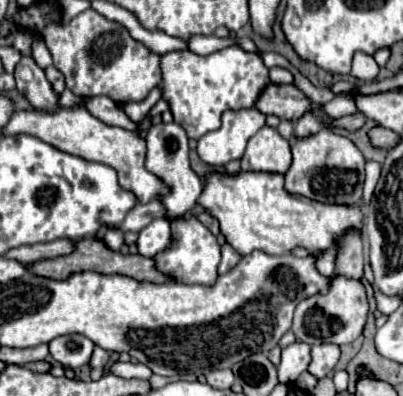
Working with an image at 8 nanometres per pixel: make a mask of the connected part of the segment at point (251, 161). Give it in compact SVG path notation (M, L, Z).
M263 126L251 140L241 158L243 172L271 172L285 174L291 166L289 140L281 138L275 128Z

